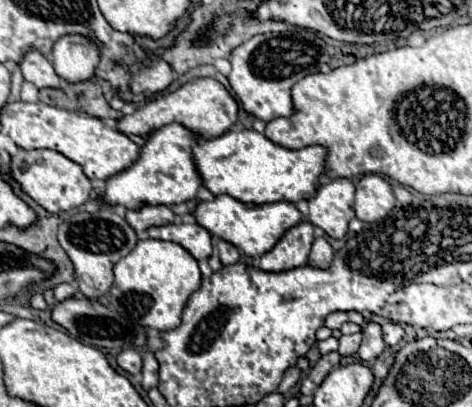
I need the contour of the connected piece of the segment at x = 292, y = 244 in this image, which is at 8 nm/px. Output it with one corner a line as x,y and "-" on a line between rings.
302,222
290,228
280,238
280,242
260,258
260,270
284,272
298,266
306,266
312,240
314,240
314,226
310,222

